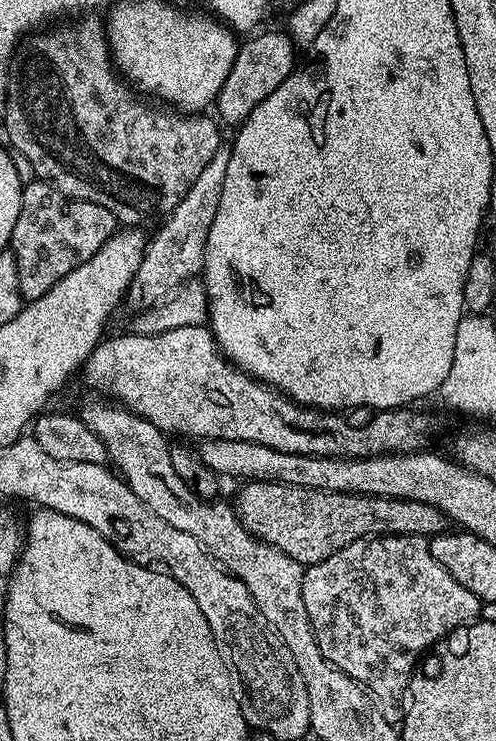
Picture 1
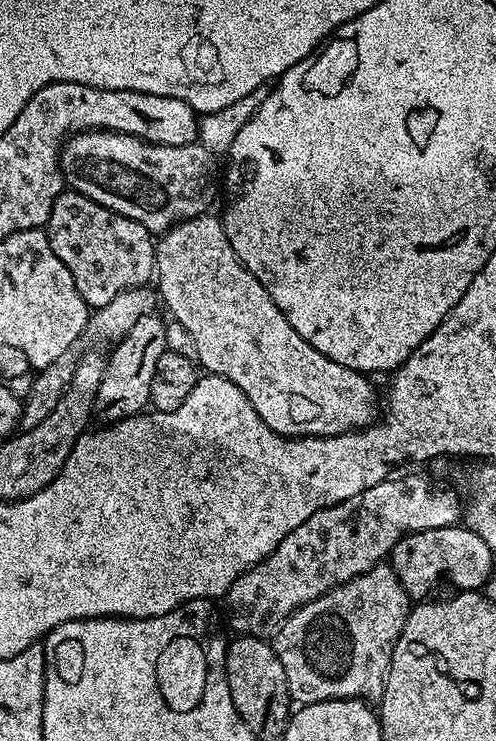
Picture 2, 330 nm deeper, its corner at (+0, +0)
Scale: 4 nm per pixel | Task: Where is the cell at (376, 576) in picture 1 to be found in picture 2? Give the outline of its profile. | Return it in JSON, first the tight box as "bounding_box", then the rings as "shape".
{"bounding_box":[274,562,410,705],"shape":[[[381,562],[350,582],[332,588],[318,599],[302,606],[289,616],[274,633],[274,647],[282,670],[286,670],[288,689],[297,705],[327,700],[379,701],[384,692],[394,646],[406,626],[410,601],[391,563]]]}

